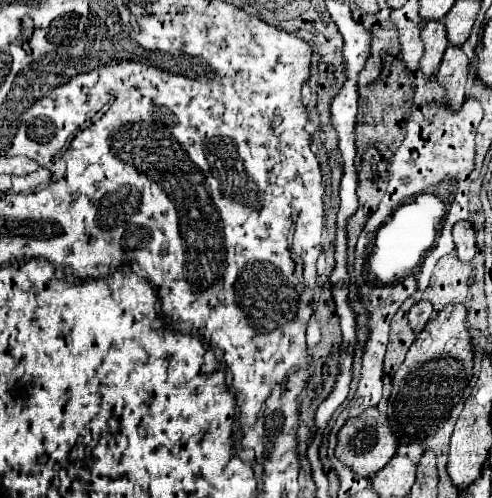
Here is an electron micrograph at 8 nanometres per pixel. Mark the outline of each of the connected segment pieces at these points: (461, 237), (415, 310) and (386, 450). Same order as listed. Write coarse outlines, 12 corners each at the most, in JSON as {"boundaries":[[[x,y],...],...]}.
{"boundaries":[[[470,221],[452,229],[456,255],[470,261],[476,253],[476,233]],[[418,301],[406,315],[414,333],[426,327],[432,305]],[[378,409],[338,431],[334,455],[372,477],[396,453],[396,437]]]}

